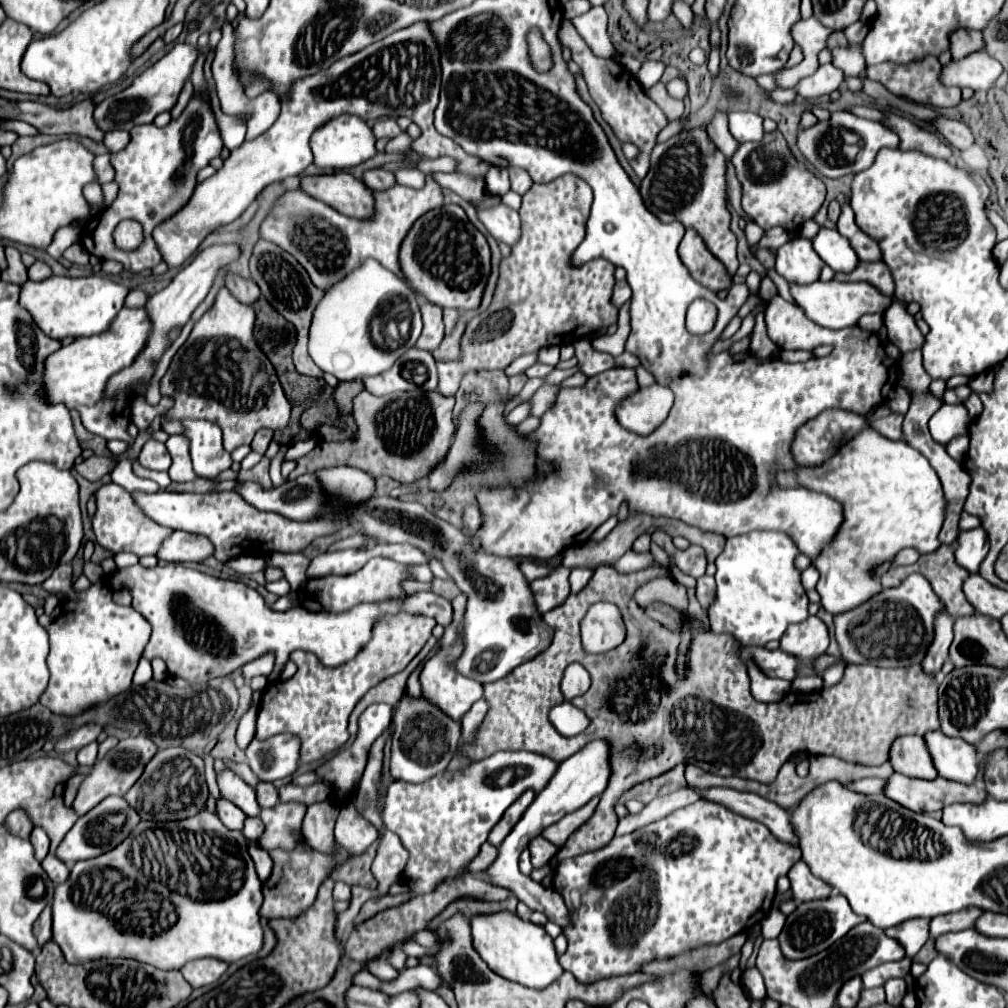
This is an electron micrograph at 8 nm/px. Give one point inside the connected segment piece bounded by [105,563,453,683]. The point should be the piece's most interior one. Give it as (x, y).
(204, 627)

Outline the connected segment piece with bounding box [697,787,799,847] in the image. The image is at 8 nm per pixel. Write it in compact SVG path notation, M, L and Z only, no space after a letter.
M713 787L713 789L707 789L703 793L697 789L697 793L703 799L723 803L741 815L747 815L751 819L761 821L763 825L769 827L769 831L773 831L773 835L779 841L799 847L799 839L795 835L795 827L791 823L791 815L787 809L775 807L775 803L771 803L771 801L767 801L755 793L735 791L735 789L727 789L727 787Z

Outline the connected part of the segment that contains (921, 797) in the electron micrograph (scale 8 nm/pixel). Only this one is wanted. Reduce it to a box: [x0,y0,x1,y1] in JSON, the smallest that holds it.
[883,773,987,813]

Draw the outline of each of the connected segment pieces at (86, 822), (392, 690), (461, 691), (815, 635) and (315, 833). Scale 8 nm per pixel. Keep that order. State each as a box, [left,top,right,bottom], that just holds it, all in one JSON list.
[[57,797,139,867],[349,636,438,737],[419,639,483,721],[781,617,829,677],[303,801,339,855]]

